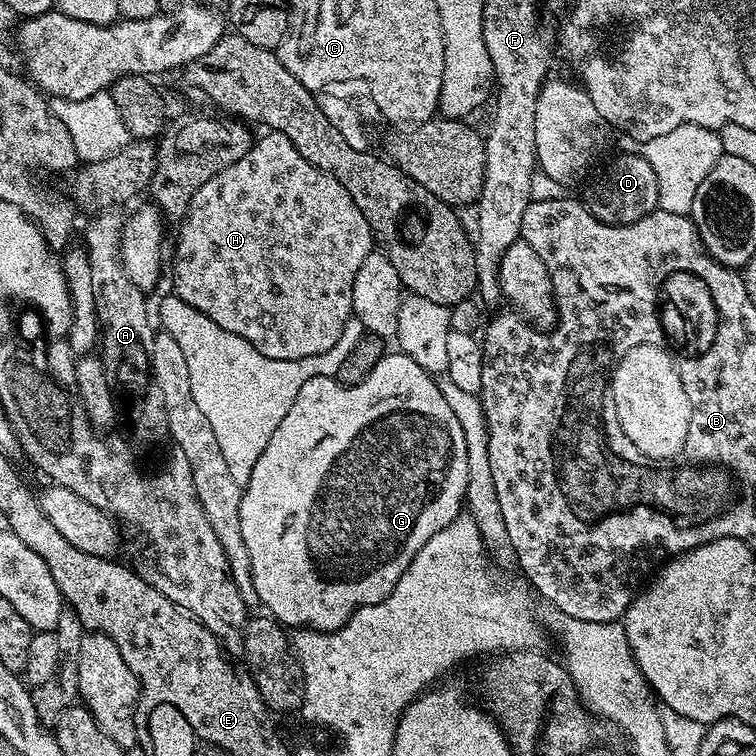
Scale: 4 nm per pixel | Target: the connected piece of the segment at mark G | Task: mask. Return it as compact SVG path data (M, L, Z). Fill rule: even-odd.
M399 350L389 351L378 366L370 370L366 379L357 384L338 384L330 376L310 378L310 382L298 390L298 398L294 398L294 406L290 406L286 418L278 422L278 430L270 434L266 450L262 450L261 457L254 463L249 480L240 493L240 533L250 558L256 600L268 607L266 612L271 619L292 630L310 628L314 632L332 632L335 628L341 628L357 608L382 602L391 594L406 566L410 566L414 554L422 550L422 546L426 546L438 530L450 526L450 522L461 515L462 501L467 494L468 455L462 426L440 392L437 377L427 372L414 358L405 356Z

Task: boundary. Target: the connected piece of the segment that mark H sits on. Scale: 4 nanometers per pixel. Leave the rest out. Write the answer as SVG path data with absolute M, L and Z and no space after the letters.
M271 130L265 133L261 140L259 137L253 143L250 150L246 150L246 154L242 154L242 158L238 158L238 162L226 166L221 172L214 174L214 178L202 182L198 190L194 190L190 198L190 206L179 221L180 233L176 236L176 253L172 256L172 284L176 287L173 289L174 294L182 298L182 302L206 314L206 318L210 318L210 322L214 322L222 330L230 334L238 334L238 338L250 342L250 346L254 346L254 350L258 350L266 358L278 358L279 360L310 358L330 350L334 342L341 337L342 328L347 320L353 317L354 274L358 274L358 266L362 266L362 262L366 262L366 258L373 252L374 241L362 210L354 206L354 198L350 198L346 186L342 186L338 178L306 162L306 158L302 158L302 154L294 150L286 134L278 134Z

